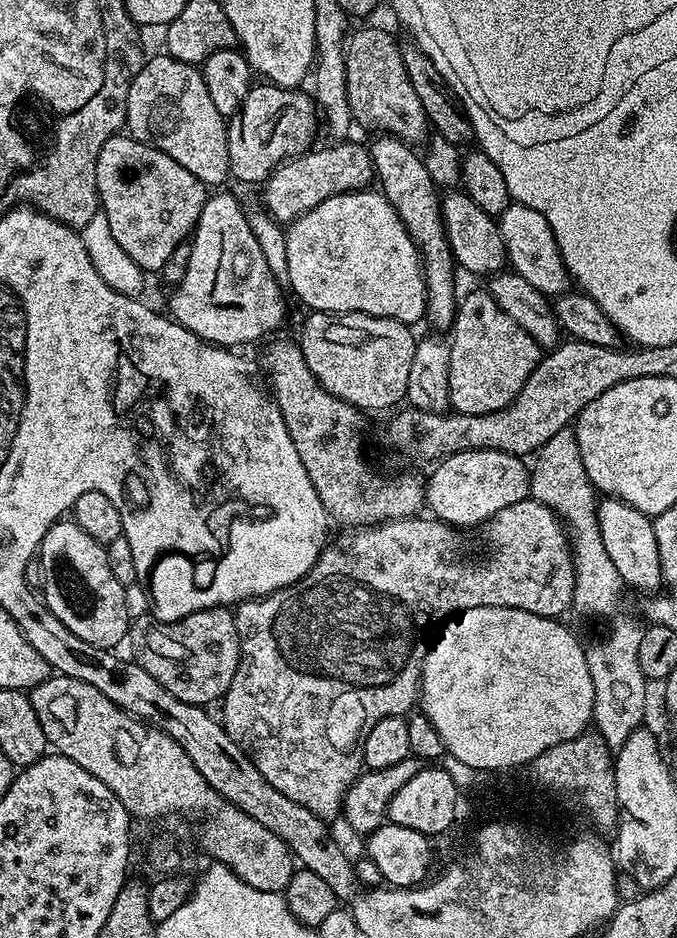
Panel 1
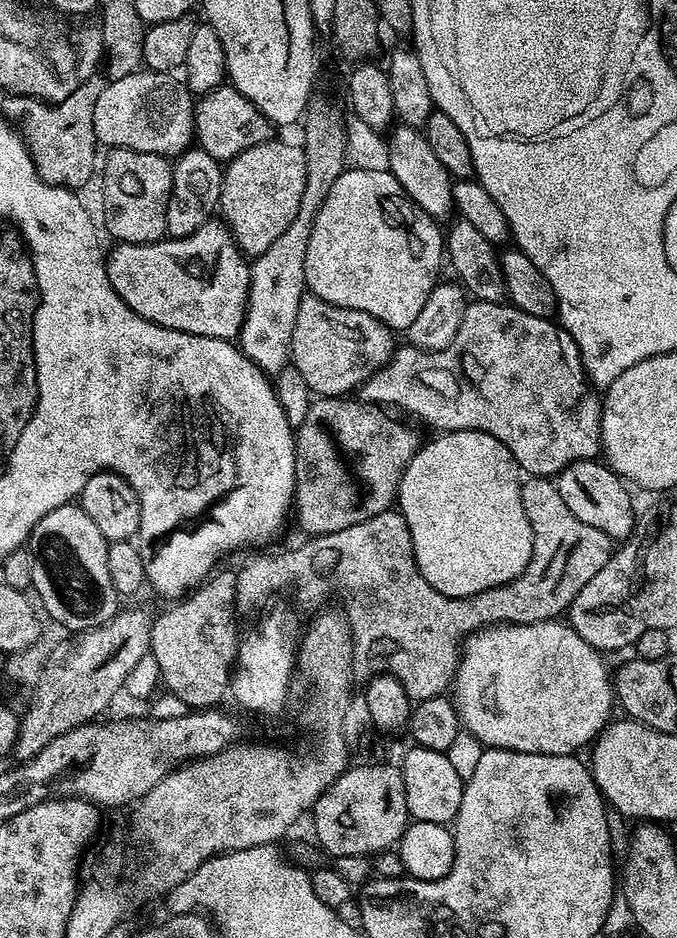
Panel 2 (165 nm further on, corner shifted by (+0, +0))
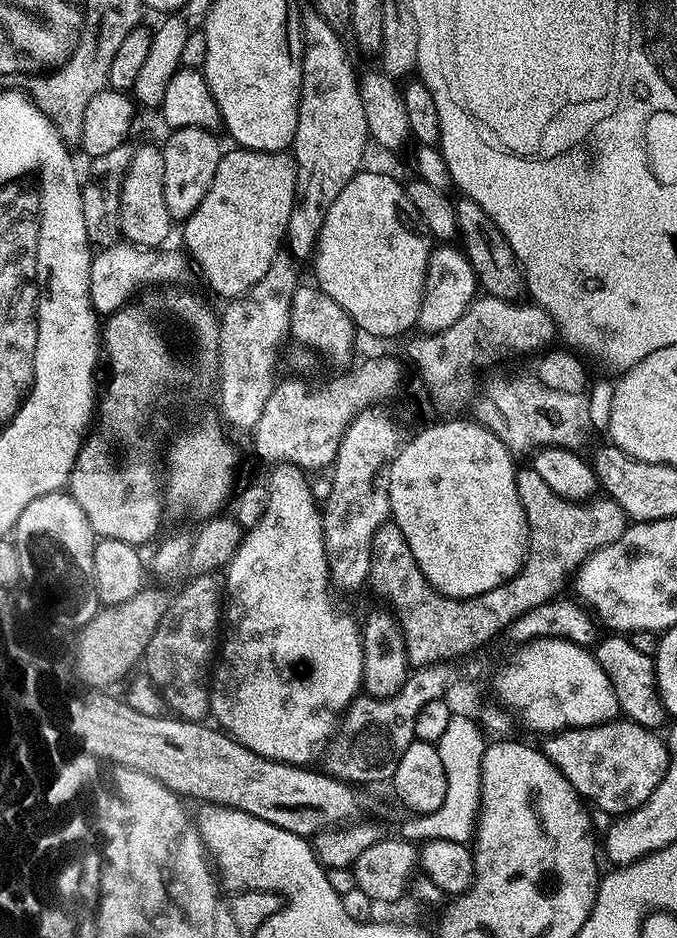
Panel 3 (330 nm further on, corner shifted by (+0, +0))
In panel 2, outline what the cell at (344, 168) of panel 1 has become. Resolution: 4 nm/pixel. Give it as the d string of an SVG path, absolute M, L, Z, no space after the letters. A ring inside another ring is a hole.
M279 138L250 146L250 150L227 161L218 212L231 228L245 257L262 255L294 222L306 178L303 147Z

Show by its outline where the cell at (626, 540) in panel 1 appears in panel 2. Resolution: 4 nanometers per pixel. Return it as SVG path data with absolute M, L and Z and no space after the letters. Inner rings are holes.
M594 459L568 464L555 477L554 483L558 494L562 494L562 502L570 506L573 514L581 522L601 528L612 541L620 542L635 530L636 512L632 509L629 485L621 480L619 474L613 472L607 463Z

